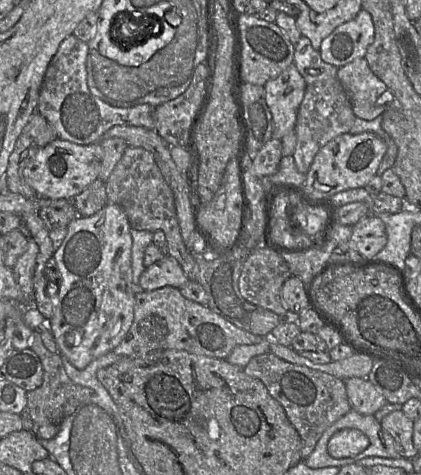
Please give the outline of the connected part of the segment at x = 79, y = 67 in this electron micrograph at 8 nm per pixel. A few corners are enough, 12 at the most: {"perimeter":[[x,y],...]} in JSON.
{"perimeter":[[88,44],[51,59],[37,110],[58,138],[100,142],[116,125],[155,130],[155,107],[113,107],[87,84]]}

